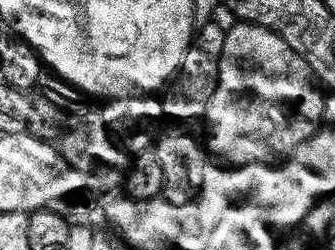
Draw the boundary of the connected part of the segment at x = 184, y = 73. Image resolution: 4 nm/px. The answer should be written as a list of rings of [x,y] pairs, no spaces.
[[[219,21],[198,24],[195,34],[191,36],[190,45],[185,49],[185,57],[181,57],[181,65],[174,79],[166,84],[161,95],[163,114],[168,120],[187,125],[190,119],[202,120],[206,116],[209,101],[213,101],[213,93],[217,93],[226,36],[224,24],[219,24]]]

